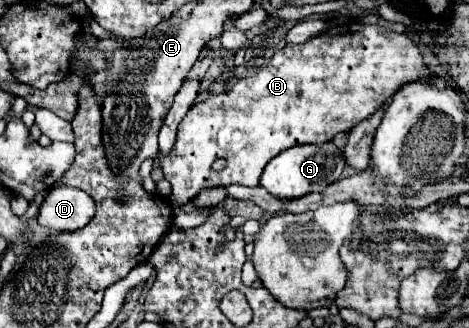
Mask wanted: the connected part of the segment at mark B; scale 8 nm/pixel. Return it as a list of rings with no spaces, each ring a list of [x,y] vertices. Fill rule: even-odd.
[[[350,20],[334,24],[304,44],[286,44],[270,58],[268,66],[238,80],[232,90],[214,94],[204,102],[196,102],[188,110],[188,116],[180,122],[172,152],[168,156],[160,156],[164,176],[172,184],[172,198],[180,206],[190,202],[204,188],[228,184],[258,186],[264,166],[280,152],[298,144],[330,142],[338,132],[350,132],[356,124],[386,106],[390,96],[404,84],[426,80],[430,80],[430,72],[416,44],[406,34],[396,34],[382,26]],[[216,158],[226,158],[226,168],[220,172],[212,168]]]

